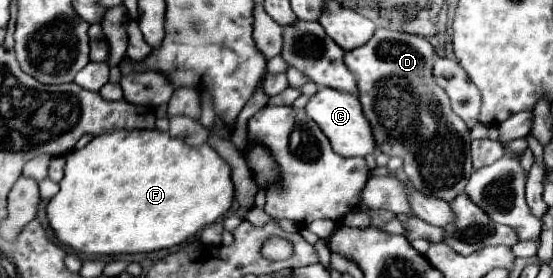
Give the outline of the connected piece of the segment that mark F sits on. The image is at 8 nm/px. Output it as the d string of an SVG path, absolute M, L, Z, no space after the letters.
M114 130L66 156L60 192L46 204L48 222L60 244L86 256L140 254L184 244L198 230L222 218L234 198L230 166L208 146L188 146L160 130Z

